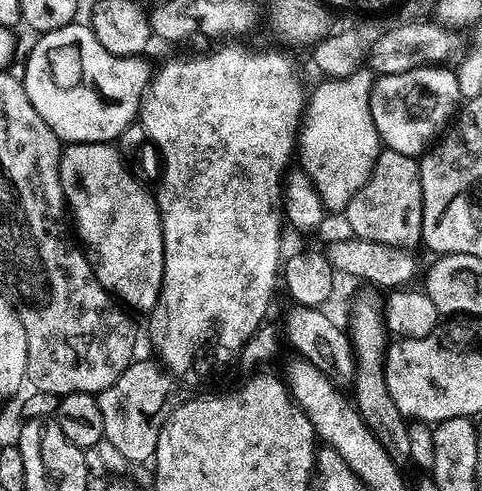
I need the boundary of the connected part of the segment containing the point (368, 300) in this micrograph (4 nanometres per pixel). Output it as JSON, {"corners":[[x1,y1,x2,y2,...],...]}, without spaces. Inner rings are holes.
{"corners":[[366,290,365,299,358,300,352,307,348,334,355,358,355,388,358,387,356,408,367,426,376,433,388,433,387,442,400,451,407,452,407,433,409,426,405,416,402,416,387,392,385,376,385,355,388,346,388,332,383,312,376,303,373,290],[384,432,384,433,383,433],[394,445,395,447,394,447]]}

